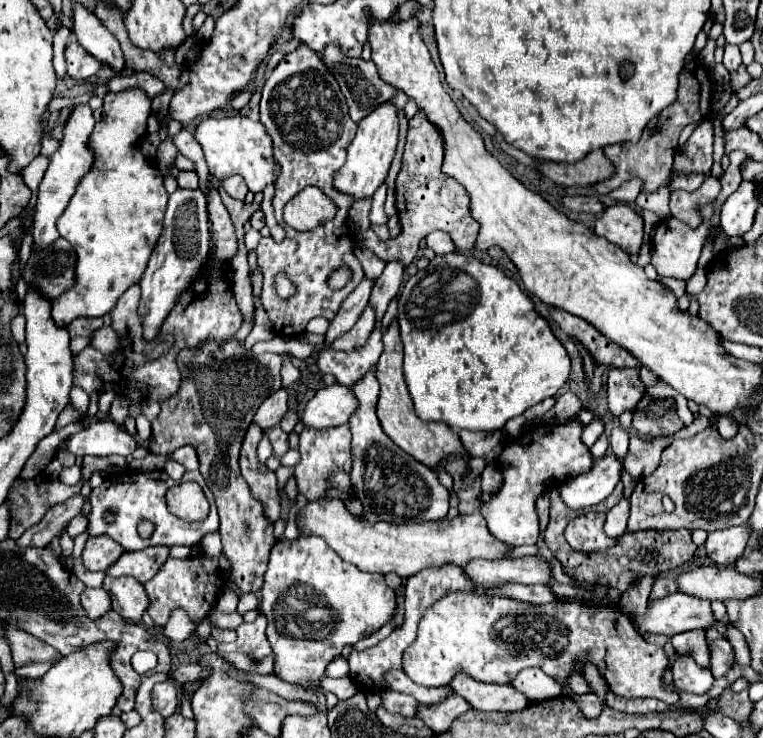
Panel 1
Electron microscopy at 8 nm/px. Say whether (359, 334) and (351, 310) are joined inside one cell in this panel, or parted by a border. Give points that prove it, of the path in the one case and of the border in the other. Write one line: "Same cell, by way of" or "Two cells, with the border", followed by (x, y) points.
Two cells, with the border (330, 347), (337, 338), (343, 337), (343, 334), (346, 334), (355, 326), (359, 321), (359, 316), (361, 316), (363, 310), (366, 310), (368, 305)

